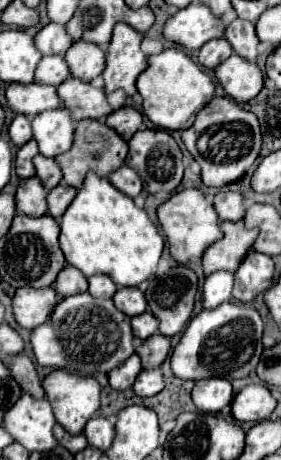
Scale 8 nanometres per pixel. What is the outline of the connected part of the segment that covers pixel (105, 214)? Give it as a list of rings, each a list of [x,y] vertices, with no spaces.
[[[90,170],[84,186],[64,212],[60,228],[60,248],[66,262],[82,270],[86,278],[106,274],[118,288],[122,288],[138,286],[156,274],[164,248],[162,234],[144,208],[138,208],[132,198],[120,192],[108,178],[100,178],[94,170]]]

